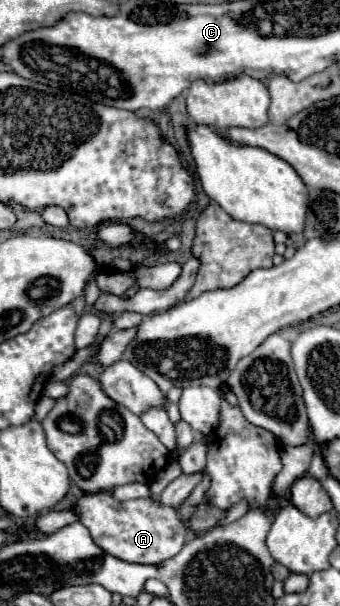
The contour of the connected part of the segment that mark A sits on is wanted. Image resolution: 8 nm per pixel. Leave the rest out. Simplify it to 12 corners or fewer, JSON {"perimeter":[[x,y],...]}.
{"perimeter":[[84,495],[74,509],[106,553],[158,565],[186,541],[156,499]]}

